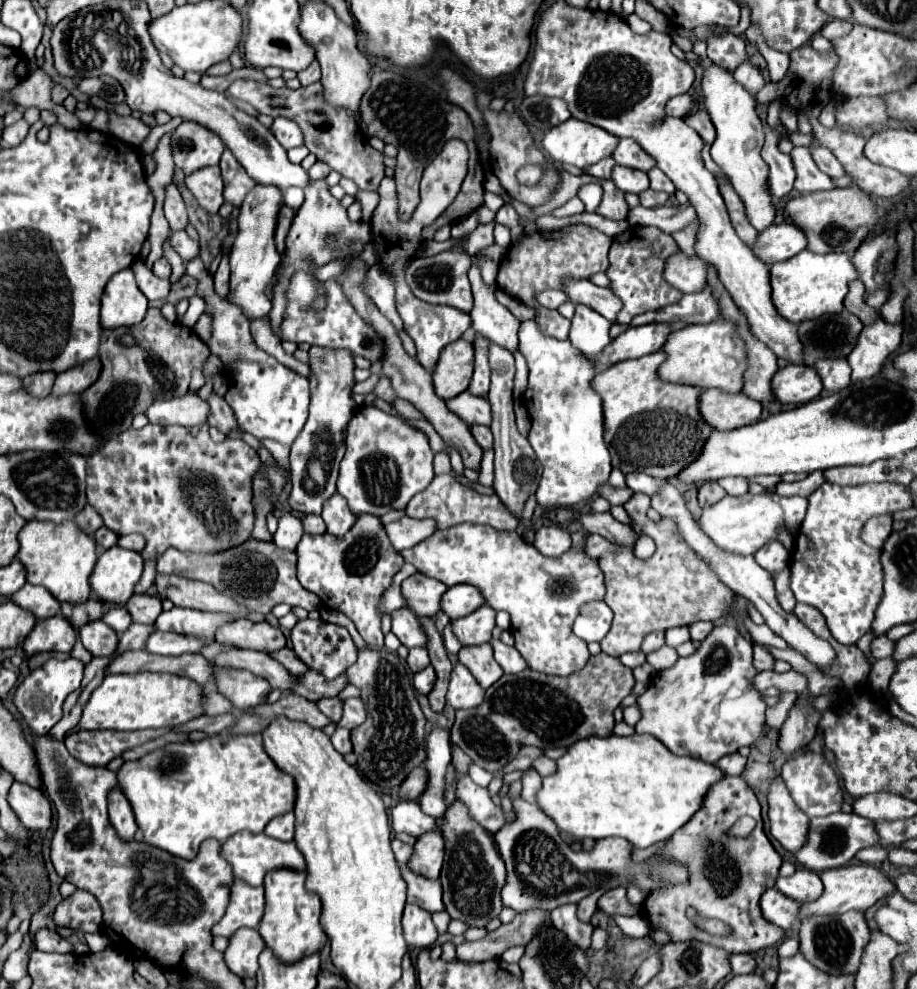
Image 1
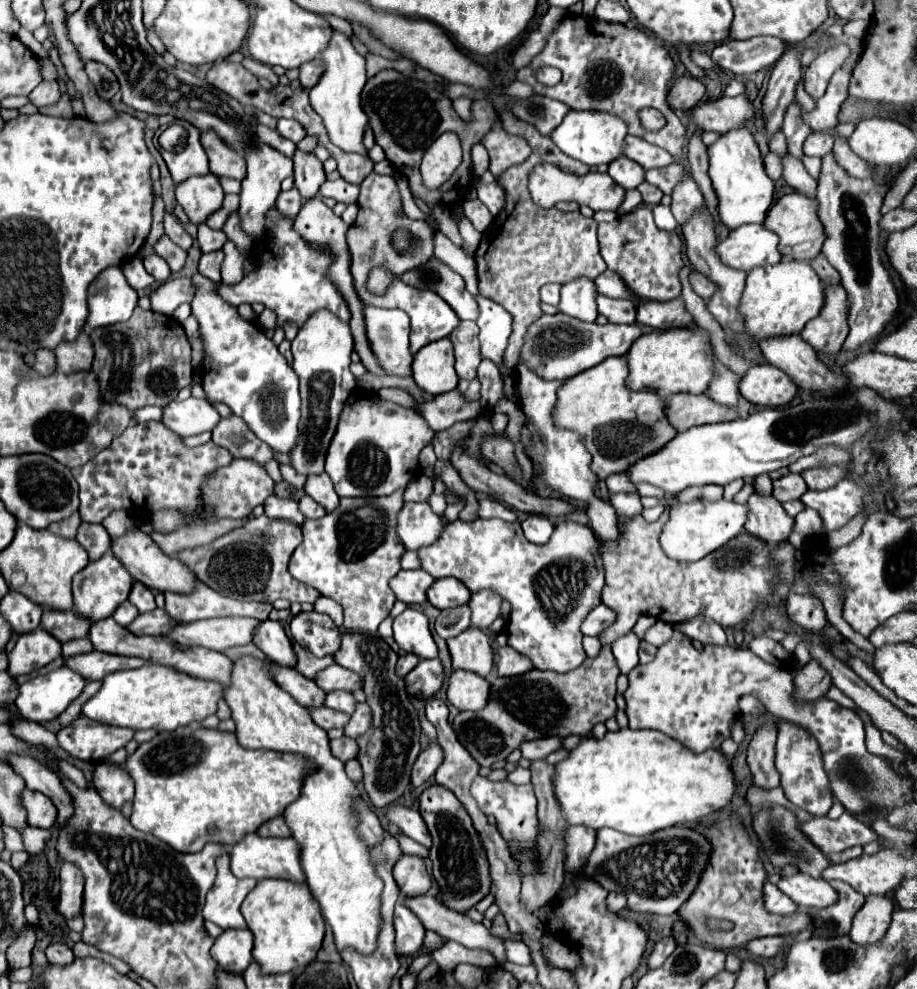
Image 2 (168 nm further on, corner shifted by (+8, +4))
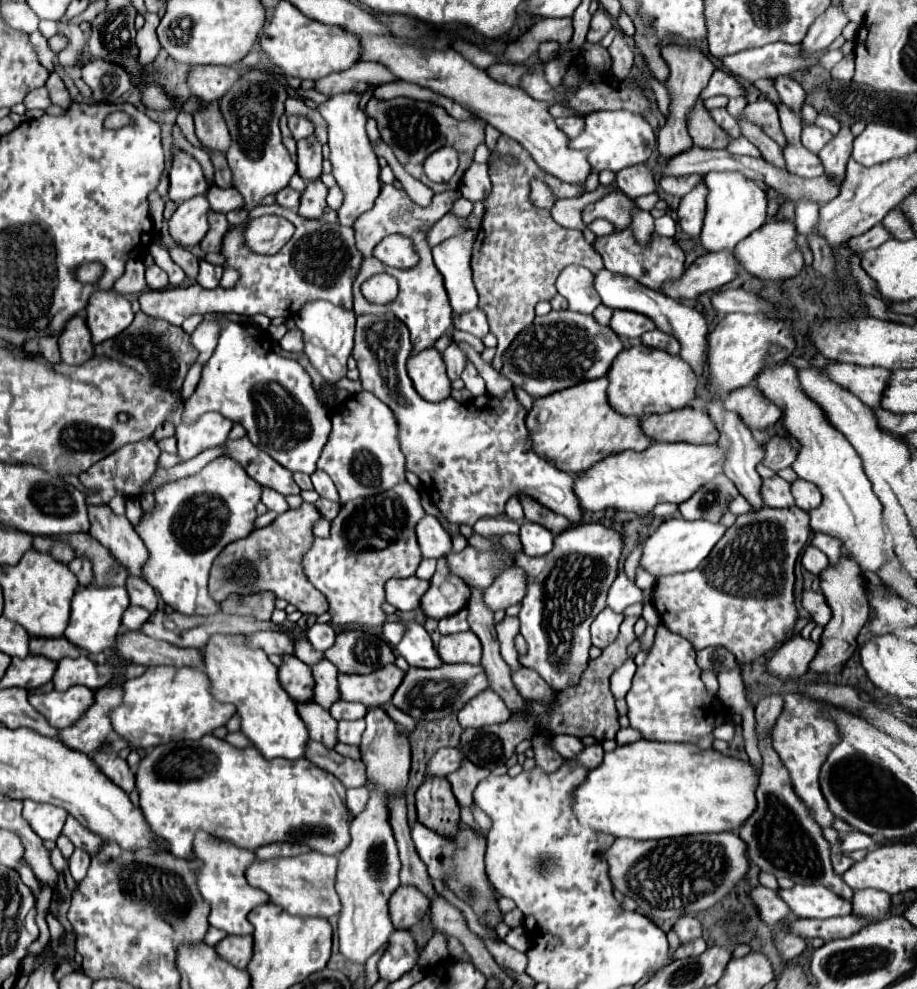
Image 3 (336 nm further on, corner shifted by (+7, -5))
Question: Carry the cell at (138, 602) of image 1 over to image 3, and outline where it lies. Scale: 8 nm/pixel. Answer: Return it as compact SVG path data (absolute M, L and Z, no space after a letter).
M130 575L128 581L126 581L126 591L128 591L128 597L130 597L132 605L140 605L148 611L156 611L156 603L158 603L156 591L144 579L138 579L138 577Z

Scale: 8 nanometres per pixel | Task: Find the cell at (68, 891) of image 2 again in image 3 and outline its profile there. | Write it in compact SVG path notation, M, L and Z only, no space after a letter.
M74 849L72 857L70 857L70 873L74 877L74 881L82 881L82 877L86 875L90 865L90 855L82 849Z

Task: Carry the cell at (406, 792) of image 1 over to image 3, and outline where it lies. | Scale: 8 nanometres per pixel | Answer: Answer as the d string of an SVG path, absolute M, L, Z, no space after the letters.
M450 747L440 749L440 751L432 757L432 761L428 763L428 773L442 775L442 777L444 777L444 775L450 775L450 773L454 773L456 769L460 769L462 761L464 761L464 755L462 755L460 749L450 749Z

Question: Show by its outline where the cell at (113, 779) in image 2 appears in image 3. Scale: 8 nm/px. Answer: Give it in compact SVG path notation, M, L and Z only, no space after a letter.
M98 751L98 753L94 753L92 759L126 793L130 793L134 789L134 773L130 771L128 763L122 757L118 757L116 753L110 753L110 751Z

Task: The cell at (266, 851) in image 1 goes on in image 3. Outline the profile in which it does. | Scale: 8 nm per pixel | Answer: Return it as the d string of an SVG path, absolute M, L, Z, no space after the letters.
M308 851L298 857L282 857L282 859L270 859L260 861L246 871L246 879L250 885L266 891L270 895L270 901L290 915L300 917L332 917L340 913L340 899L334 889L336 881L336 857L322 855L318 851Z

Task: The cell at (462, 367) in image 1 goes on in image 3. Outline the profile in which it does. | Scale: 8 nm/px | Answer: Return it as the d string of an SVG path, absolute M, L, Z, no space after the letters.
M434 347L408 359L408 375L420 397L426 401L438 403L450 395L450 379L446 377L442 353Z

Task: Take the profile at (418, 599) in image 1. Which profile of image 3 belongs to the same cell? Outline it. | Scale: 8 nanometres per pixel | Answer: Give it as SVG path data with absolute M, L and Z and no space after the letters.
M418 577L406 579L388 579L386 583L386 601L394 605L398 611L412 611L418 609L422 593L428 591L428 581Z

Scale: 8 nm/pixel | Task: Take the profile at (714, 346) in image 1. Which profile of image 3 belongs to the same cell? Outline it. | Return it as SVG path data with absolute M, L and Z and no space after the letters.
M644 345L624 349L606 373L608 379L608 403L620 415L634 415L638 419L652 413L666 413L682 409L696 393L696 377L686 361L660 349L650 349Z

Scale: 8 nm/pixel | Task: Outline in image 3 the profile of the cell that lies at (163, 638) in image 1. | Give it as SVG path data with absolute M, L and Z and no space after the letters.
M262 631L248 635L248 645L264 649L268 655L294 655L294 639L288 637L286 633L272 633L272 631Z

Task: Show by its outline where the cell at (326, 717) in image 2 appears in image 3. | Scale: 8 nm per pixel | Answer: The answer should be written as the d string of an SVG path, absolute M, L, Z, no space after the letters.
M338 721L338 741L348 745L360 745L364 733L364 721Z

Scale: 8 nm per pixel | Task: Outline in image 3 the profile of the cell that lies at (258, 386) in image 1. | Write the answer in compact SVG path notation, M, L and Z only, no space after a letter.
M206 315L204 319L218 319L222 323L222 333L218 347L202 369L196 391L184 403L182 421L190 425L202 413L218 411L234 423L240 423L258 449L292 473L314 473L332 425L330 413L320 403L306 369L298 361L278 355L268 335L253 337L244 325L224 317Z

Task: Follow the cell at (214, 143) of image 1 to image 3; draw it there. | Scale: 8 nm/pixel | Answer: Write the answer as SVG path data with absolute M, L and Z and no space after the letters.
M180 151L172 161L168 197L176 203L182 203L196 195L204 195L206 191L208 191L208 183L204 179L200 163L192 155Z

